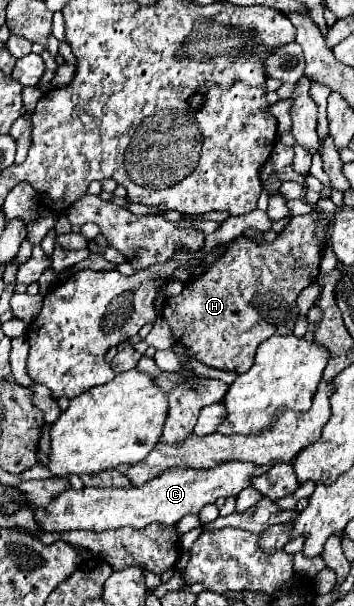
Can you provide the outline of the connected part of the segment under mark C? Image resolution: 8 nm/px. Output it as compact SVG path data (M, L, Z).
M225 462L209 470L191 470L191 468L169 468L157 478L145 482L141 488L127 486L127 488L81 488L81 490L65 490L53 498L53 502L47 508L37 508L35 512L35 522L41 530L45 532L69 532L69 530L91 530L91 532L105 532L105 530L117 530L123 526L131 528L145 528L153 522L161 524L177 524L183 516L187 514L199 514L203 506L213 504L217 498L229 498L237 496L243 488L251 486L251 478L261 476L273 466L275 462L269 464L251 464L251 462Z

